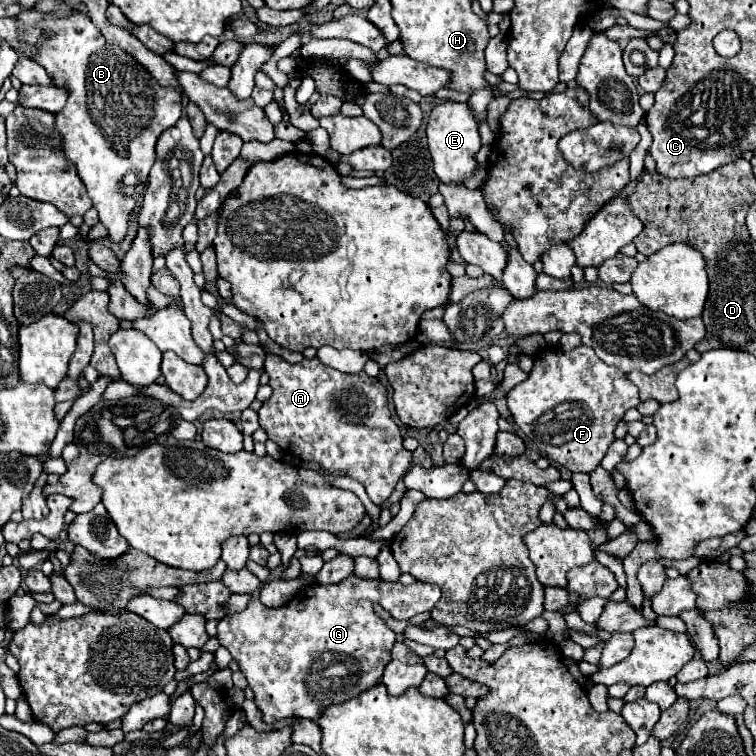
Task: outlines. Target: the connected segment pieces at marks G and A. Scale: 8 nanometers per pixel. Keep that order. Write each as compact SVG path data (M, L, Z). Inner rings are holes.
M351 574L339 584L305 586L289 604L281 608L267 608L257 598L251 598L243 612L229 614L217 624L217 640L231 652L233 660L245 674L249 688L255 692L255 704L263 712L263 720L267 724L293 716L315 720L323 706L359 696L379 684L383 670L391 660L391 648L397 634L383 618L379 618L375 606L381 606L395 620L411 620L421 612L429 612L439 598L441 588L437 584L413 582L403 586L401 582L363 580Z
M269 354L265 358L263 370L271 378L269 386L273 388L273 394L259 408L259 424L267 432L269 440L273 440L283 452L289 452L301 460L319 462L327 470L345 470L347 476L367 488L371 502L381 506L395 490L395 484L411 468L413 460L413 454L403 448L401 430L389 414L385 386L363 372L343 374L321 364L319 358L301 360L299 364L287 364L281 356Z

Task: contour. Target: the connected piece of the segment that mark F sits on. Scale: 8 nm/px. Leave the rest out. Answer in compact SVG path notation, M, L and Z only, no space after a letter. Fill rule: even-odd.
M579 346L571 352L559 348L545 350L535 358L533 370L529 372L527 380L513 386L507 394L507 406L519 430L559 466L571 472L587 472L587 474L599 466L609 444L615 440L613 430L617 422L623 418L623 414L629 408L635 408L637 404L639 404L639 390L627 380L627 374L623 374L615 366L607 366L605 362L601 362L595 356L595 352L587 346Z

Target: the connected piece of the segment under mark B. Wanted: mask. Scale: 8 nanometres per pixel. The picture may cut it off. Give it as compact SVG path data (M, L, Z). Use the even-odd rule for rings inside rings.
M25 8L15 16L15 22L17 40L21 44L35 46L45 36L45 42L33 60L51 74L53 86L69 92L65 108L55 114L55 128L61 136L61 148L65 158L75 164L77 174L99 212L101 224L105 224L109 230L111 242L119 244L127 234L129 214L147 188L147 176L155 162L155 140L181 118L183 94L177 88L159 86L159 82L133 56L127 56L127 52L115 44L107 44L99 28L95 28L91 18L83 12L73 10L69 16L61 18L53 12L43 14L33 8Z

